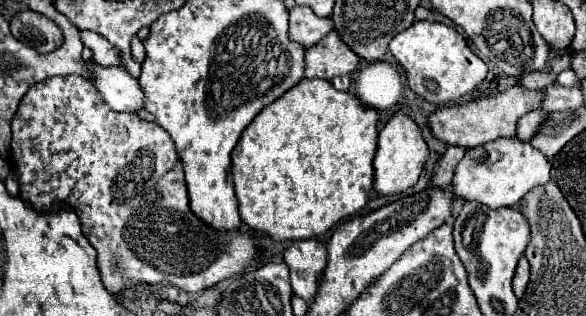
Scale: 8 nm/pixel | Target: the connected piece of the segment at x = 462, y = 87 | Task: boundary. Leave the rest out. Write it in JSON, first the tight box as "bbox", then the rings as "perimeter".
{"bbox":[389,21,487,103],"perimeter":[[[415,21],[389,43],[391,55],[405,69],[407,85],[431,103],[447,103],[473,91],[487,75],[487,65],[467,47],[465,39],[449,25]]]}

